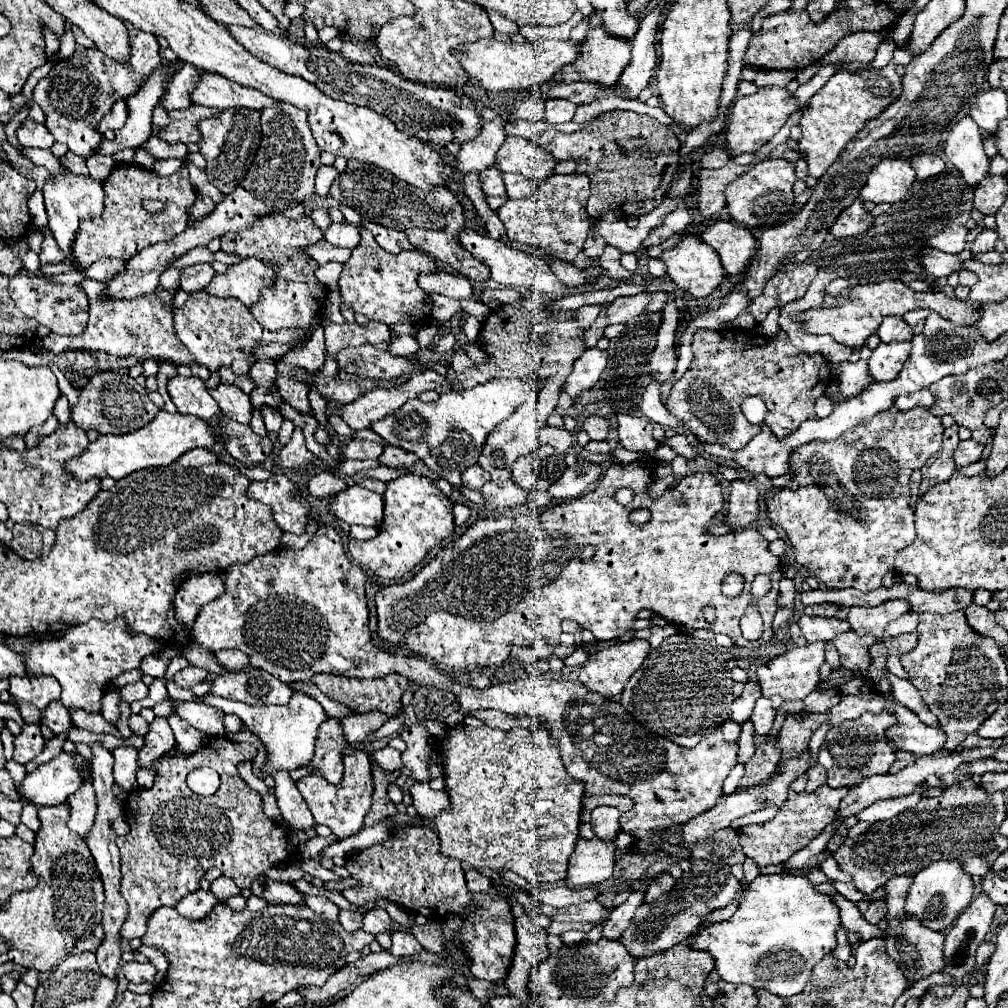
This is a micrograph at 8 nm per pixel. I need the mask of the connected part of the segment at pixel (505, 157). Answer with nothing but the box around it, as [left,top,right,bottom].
[494,136,558,180]

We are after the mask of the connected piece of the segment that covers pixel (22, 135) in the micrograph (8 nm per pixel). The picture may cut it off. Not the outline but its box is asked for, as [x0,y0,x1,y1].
[16,120,54,148]

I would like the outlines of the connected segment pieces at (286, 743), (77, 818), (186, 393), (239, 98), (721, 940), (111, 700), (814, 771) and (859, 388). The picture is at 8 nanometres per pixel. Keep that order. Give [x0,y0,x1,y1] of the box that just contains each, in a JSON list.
[[196,694,326,776],[68,764,96,838],[168,376,218,420],[190,72,276,110],[690,872,840,998],[102,690,120,724],[806,764,826,792],[826,360,874,404]]

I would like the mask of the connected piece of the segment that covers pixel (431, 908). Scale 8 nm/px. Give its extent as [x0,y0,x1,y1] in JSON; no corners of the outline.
[342,824,480,920]

